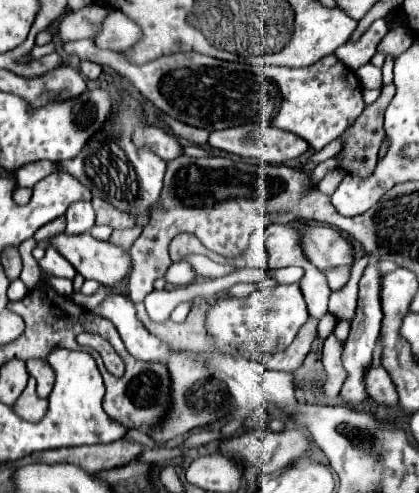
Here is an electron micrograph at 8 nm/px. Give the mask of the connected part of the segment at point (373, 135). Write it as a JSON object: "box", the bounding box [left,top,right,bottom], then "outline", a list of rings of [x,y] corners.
{"box":[339,83,395,176],"outline":[[[393,83],[383,86],[381,96],[373,104],[365,106],[363,114],[343,134],[345,146],[339,152],[339,158],[341,158],[341,166],[347,168],[351,174],[367,176],[373,172],[385,138],[383,114],[395,95],[395,90]]]}

